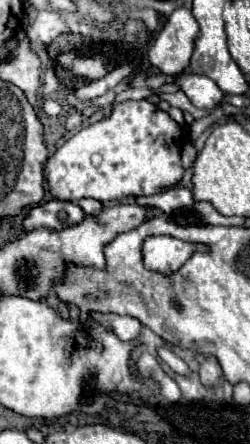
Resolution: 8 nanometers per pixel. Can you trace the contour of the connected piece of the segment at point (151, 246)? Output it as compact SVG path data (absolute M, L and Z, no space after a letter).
M154 235L146 237L142 243L142 259L144 267L150 271L158 271L162 275L176 273L194 253L208 253L210 247L202 243L180 241L170 235Z

